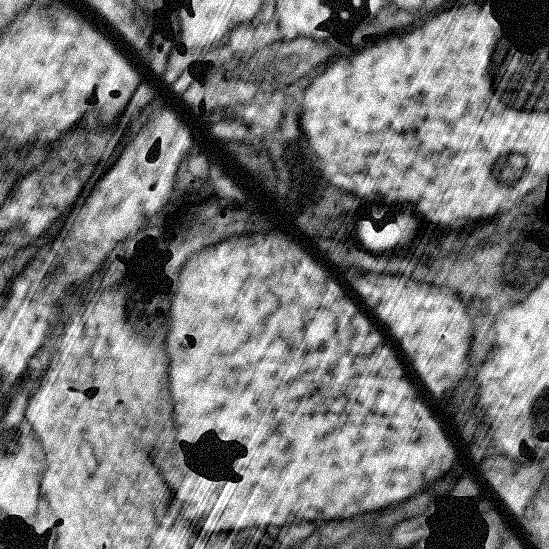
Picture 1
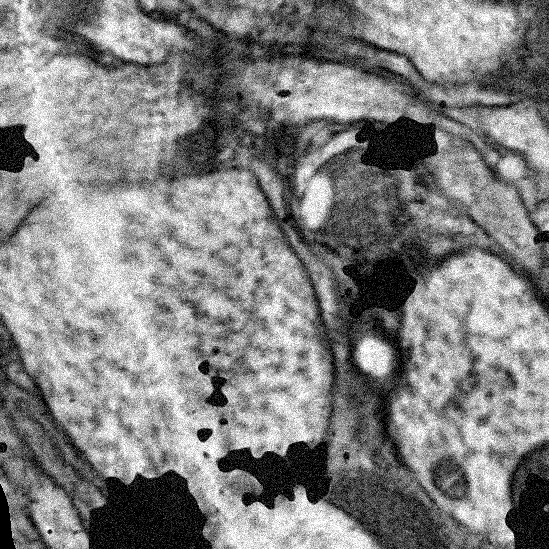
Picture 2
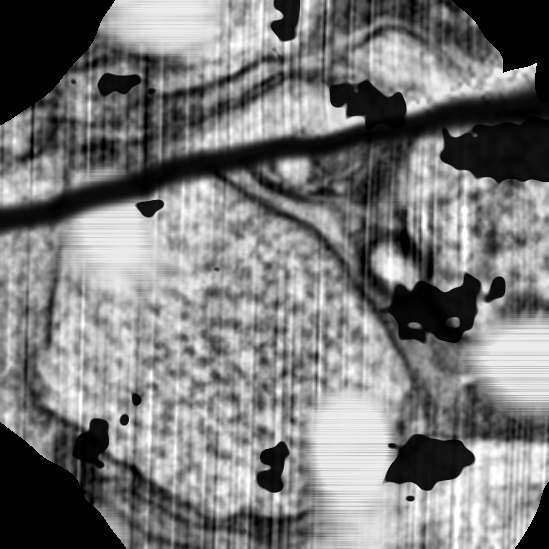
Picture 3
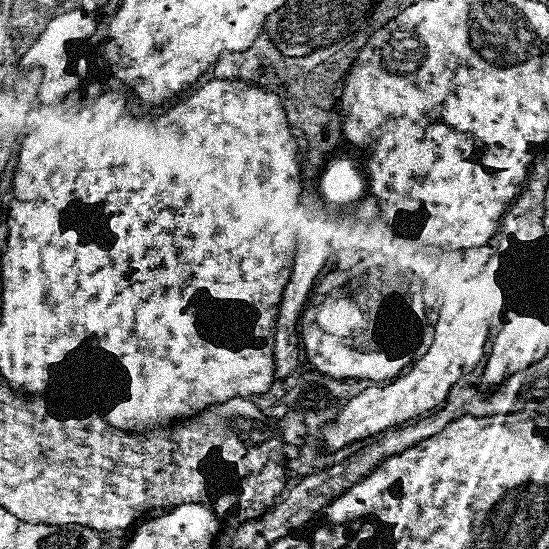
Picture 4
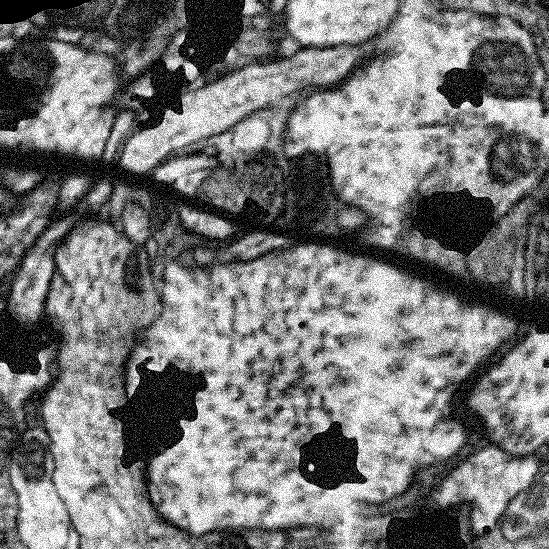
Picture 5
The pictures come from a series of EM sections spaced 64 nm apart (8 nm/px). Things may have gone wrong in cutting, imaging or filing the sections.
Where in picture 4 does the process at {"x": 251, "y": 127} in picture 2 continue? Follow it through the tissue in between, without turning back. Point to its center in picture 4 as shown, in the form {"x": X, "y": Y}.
{"x": 294, "y": 431}

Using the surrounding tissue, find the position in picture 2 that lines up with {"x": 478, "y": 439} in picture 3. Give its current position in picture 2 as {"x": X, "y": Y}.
{"x": 339, "y": 512}

